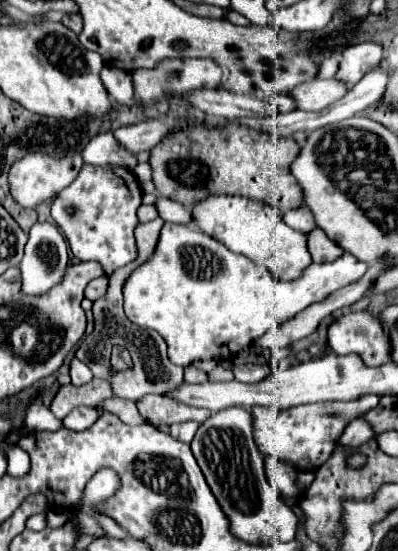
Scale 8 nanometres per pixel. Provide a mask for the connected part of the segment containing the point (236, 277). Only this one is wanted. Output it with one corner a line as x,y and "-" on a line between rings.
166,222
154,254
124,282
124,312
132,324
156,330
168,344
168,358
186,368
198,360
234,358
276,324
360,280
366,268
344,252
334,262
312,262
296,280
278,280
200,230

